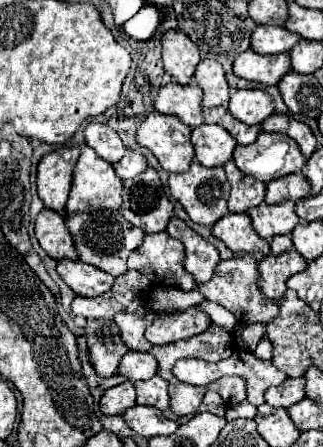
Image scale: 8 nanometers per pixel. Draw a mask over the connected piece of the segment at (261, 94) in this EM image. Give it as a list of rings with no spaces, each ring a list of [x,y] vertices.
[[[238,89],[230,95],[228,111],[246,125],[262,125],[274,113],[274,103],[262,89]]]

